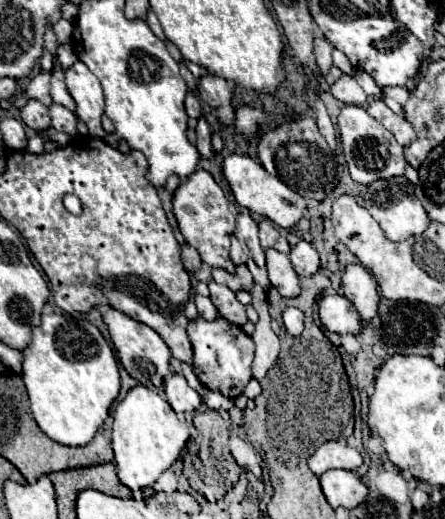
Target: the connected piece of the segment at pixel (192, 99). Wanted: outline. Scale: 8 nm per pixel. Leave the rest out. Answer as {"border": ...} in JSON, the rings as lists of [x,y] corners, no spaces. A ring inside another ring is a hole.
{"border":[[[188,93],[188,95],[186,95],[186,113],[188,113],[190,117],[194,117],[194,119],[198,119],[198,117],[202,115],[200,101],[198,101],[198,97],[196,97],[196,95],[192,95],[192,93]]]}

